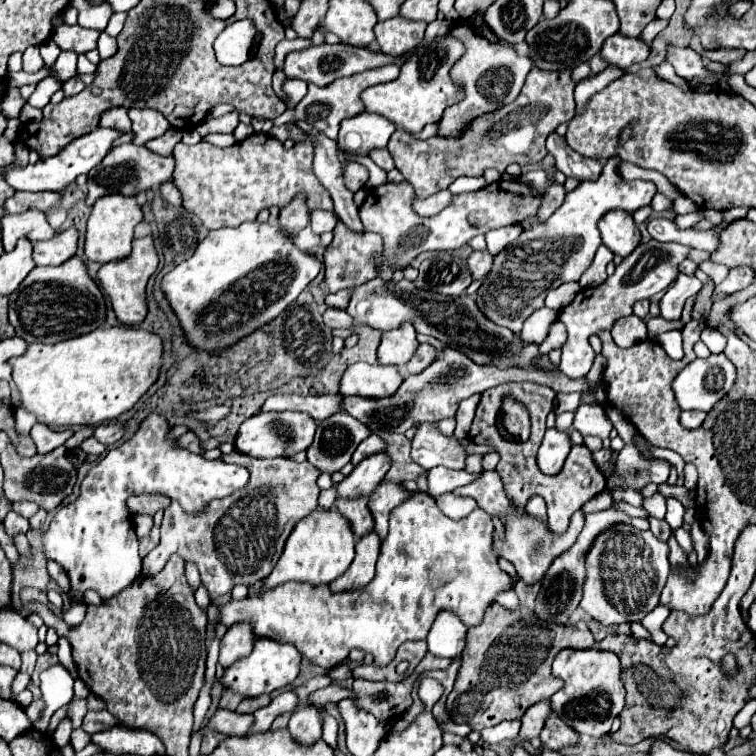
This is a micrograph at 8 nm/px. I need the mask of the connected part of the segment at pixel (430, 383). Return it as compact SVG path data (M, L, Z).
M445 347L439 357L427 367L423 369L419 375L411 375L407 377L401 387L397 389L395 395L391 395L389 399L365 399L365 397L345 397L345 411L349 415L353 415L355 419L359 419L361 423L365 423L367 427L371 427L371 431L385 431L385 433L405 433L407 429L411 429L417 423L437 423L441 419L447 417L455 417L459 403L475 393L487 391L489 387L497 387L501 383L507 381L535 381L541 385L549 385L553 387L557 393L561 391L579 391L583 393L587 389L585 379L569 379L563 373L543 373L543 371L521 371L517 367L511 367L511 371L497 371L497 367L481 367L475 365L467 355Z

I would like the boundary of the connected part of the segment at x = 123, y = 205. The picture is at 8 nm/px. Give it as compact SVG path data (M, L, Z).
M105 195L101 197L91 211L91 217L87 221L87 233L85 233L85 259L95 263L109 263L117 259L125 259L131 253L131 241L133 241L133 229L143 219L143 213L135 201L135 197L123 197L123 195Z

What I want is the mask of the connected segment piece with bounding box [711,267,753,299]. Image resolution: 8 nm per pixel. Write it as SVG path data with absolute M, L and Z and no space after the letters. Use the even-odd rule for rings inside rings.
M733 267L733 269L729 271L727 279L713 289L711 299L715 297L715 293L725 293L725 295L727 295L727 293L735 293L735 291L739 291L739 289L745 289L751 281L753 281L753 271L751 271L751 267Z

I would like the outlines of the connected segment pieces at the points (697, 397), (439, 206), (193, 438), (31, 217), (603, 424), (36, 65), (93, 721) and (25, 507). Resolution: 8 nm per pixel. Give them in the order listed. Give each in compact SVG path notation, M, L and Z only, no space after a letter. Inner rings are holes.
M723 355L695 359L675 379L673 389L681 409L711 411L735 383L735 365Z
M439 191L427 199L415 199L413 201L413 209L417 213L421 213L423 217L429 217L429 215L435 215L435 213L441 213L445 209L445 203L451 203L453 195L451 191Z
M187 431L185 435L179 437L179 445L193 451L193 453L205 453L205 449L201 447L201 439L193 433L193 431Z
M29 209L23 211L19 215L5 215L1 219L1 227L3 227L3 247L5 251L13 251L15 243L25 237L31 243L37 241L45 241L51 239L55 235L55 231L49 227L45 213L37 211L37 209Z
M583 403L579 405L577 413L575 413L575 421L573 427L585 437L585 435L593 435L599 439L609 439L609 431L613 429L609 417L605 415L603 407L599 405L589 405Z
M31 45L23 53L23 71L25 73L39 73L45 67L41 55L39 55L39 45Z
M87 711L87 715L83 717L83 731L87 731L89 735L105 731L105 727L113 725L117 725L117 721L113 719L113 715L109 715L109 711Z
M21 501L21 503L13 503L13 511L15 513L19 513L21 517L25 517L25 519L29 519L29 517L33 517L35 513L37 513L37 505L35 503L25 503L25 501Z

